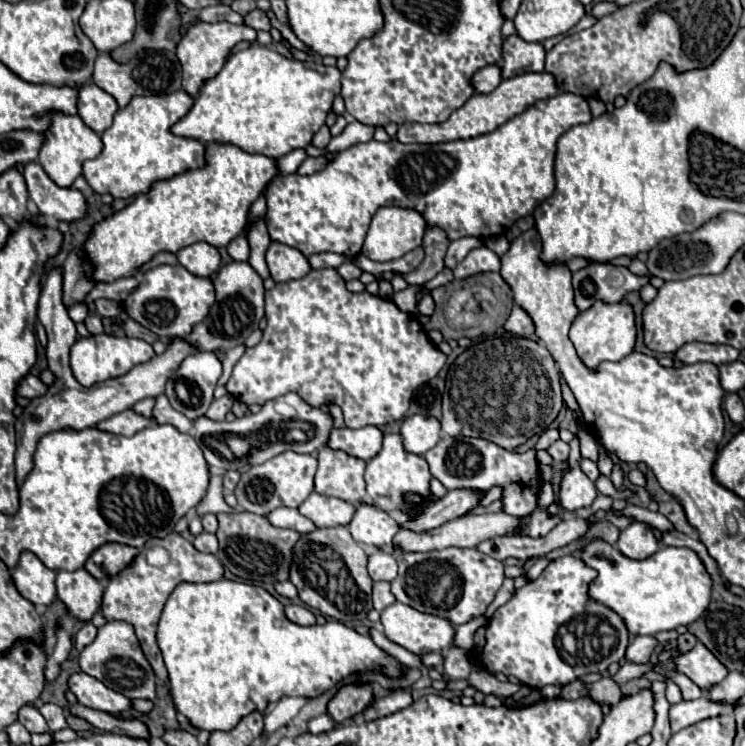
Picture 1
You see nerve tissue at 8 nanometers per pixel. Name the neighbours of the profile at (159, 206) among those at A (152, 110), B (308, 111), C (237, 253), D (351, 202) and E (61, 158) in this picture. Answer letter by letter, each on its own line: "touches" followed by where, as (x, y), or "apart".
A: touches (175, 174)
B: touches (242, 149)
C: touches (234, 237)
D: touches (268, 182)
E: apart

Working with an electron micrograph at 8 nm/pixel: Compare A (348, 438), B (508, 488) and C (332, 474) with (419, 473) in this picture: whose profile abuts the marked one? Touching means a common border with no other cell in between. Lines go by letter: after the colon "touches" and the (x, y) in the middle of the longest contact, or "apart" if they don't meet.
A: touches (379, 450)
B: touches (428, 466)
C: touches (365, 482)

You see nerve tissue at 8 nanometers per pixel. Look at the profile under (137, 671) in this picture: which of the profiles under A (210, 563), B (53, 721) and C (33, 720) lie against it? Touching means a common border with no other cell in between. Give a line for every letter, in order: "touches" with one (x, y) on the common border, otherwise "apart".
A: touches (138, 642)
B: apart
C: apart

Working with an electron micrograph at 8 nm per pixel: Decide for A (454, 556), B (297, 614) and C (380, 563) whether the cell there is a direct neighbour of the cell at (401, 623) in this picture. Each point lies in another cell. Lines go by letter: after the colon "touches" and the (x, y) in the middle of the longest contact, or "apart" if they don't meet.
A: touches (425, 612)
B: apart
C: apart

